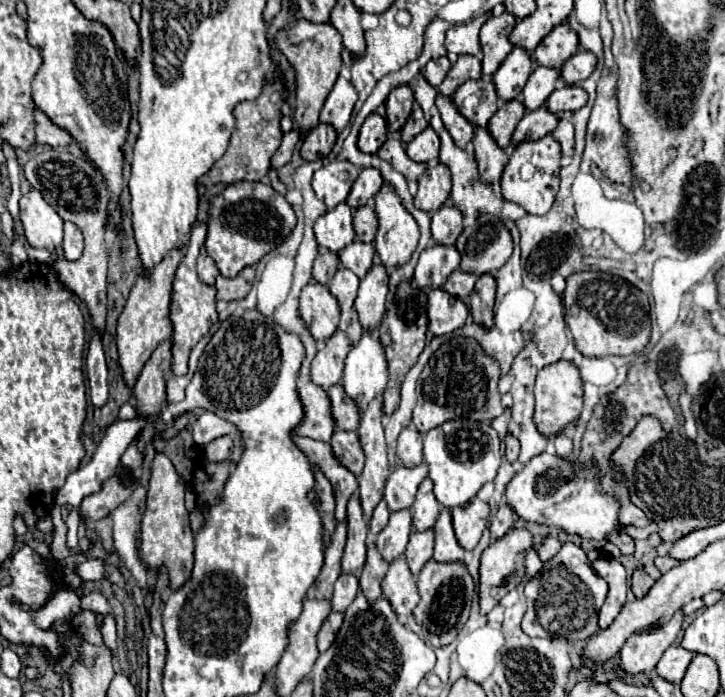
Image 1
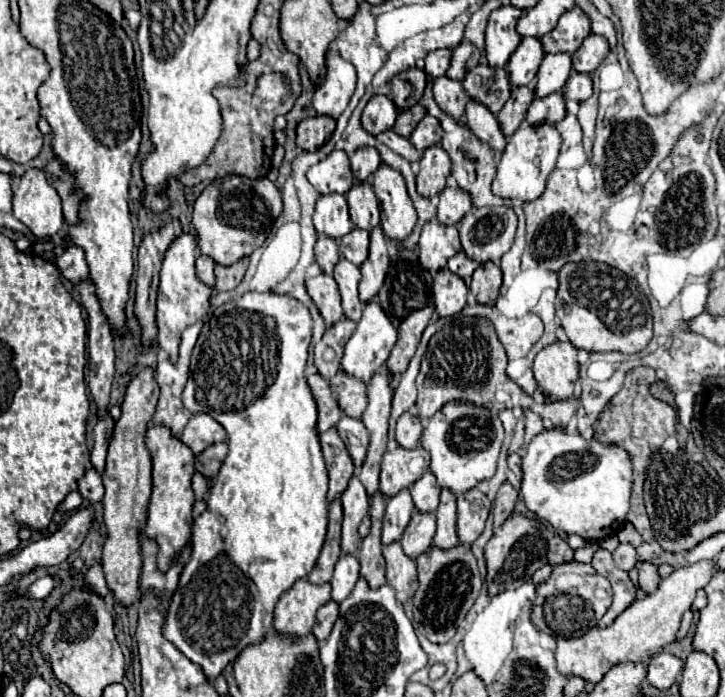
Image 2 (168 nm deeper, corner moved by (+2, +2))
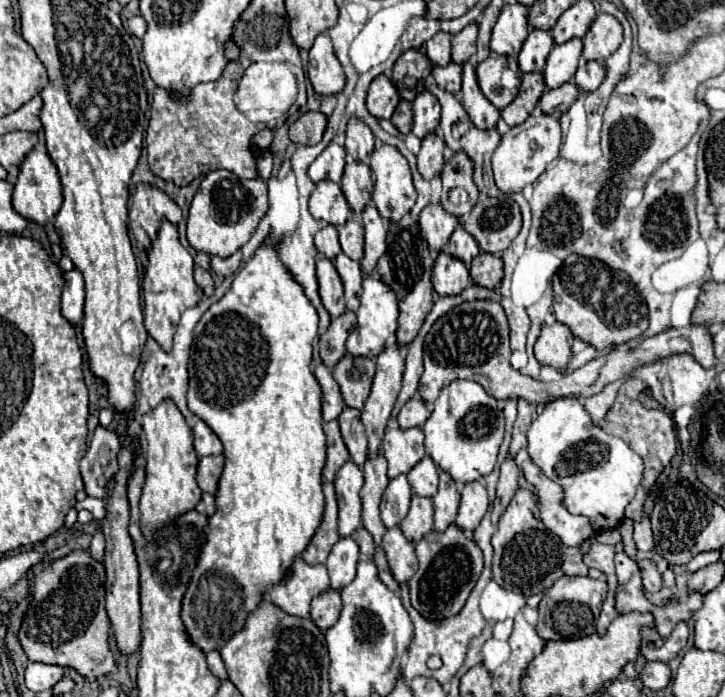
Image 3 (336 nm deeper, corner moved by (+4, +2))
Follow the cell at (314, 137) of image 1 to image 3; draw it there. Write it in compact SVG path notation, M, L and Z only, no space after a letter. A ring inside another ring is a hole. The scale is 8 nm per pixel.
M308 111L290 125L290 141L296 145L316 145L326 129L326 115L320 111Z

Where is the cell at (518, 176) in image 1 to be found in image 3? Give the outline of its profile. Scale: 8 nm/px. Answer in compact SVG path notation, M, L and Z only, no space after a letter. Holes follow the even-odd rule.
M532 113L522 125L510 127L510 131L502 135L502 141L496 147L494 157L492 157L492 171L494 171L496 185L504 193L522 191L524 185L534 183L544 173L544 169L554 159L558 159L560 145L562 145L560 121L556 117L552 117L552 115Z

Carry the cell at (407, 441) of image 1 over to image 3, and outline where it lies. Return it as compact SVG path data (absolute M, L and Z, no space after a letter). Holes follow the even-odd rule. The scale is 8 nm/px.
M414 395L412 399L408 399L408 403L404 403L404 407L398 413L398 423L402 429L410 429L410 427L422 427L424 421L428 419L430 411L428 405Z

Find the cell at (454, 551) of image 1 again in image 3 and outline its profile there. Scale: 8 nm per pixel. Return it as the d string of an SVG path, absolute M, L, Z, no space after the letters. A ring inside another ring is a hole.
M440 471L440 487L438 493L432 497L432 503L434 503L434 529L444 531L450 523L454 523L460 503L458 485L446 471Z

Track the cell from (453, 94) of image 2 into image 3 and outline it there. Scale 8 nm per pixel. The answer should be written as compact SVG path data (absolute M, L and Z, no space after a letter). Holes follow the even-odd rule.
M448 63L448 67L434 67L432 75L436 79L436 83L450 91L450 93L458 93L460 91L460 81L462 81L462 65L458 63Z

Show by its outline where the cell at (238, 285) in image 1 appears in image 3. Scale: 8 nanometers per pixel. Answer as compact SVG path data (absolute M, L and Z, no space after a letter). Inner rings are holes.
M236 251L234 255L222 259L222 257L210 257L210 267L212 271L218 275L218 277L228 277L228 275L234 275L242 265L242 253Z

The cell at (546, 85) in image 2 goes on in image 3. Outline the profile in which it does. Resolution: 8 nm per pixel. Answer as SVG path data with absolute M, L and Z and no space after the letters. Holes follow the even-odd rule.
M570 39L568 43L556 45L546 61L544 69L544 81L550 89L556 89L564 83L568 83L578 67L582 55L582 39Z

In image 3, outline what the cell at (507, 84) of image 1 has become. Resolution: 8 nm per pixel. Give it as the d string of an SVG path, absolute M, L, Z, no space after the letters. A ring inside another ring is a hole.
M534 29L530 31L528 39L522 45L522 51L518 55L518 65L522 73L530 73L530 71L544 71L546 65L546 57L554 47L554 39L550 35L550 31L544 29Z

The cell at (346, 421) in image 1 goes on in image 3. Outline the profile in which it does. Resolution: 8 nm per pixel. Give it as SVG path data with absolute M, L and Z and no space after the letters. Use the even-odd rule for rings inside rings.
M344 355L334 367L334 379L342 389L344 403L354 409L362 409L366 397L370 395L372 379L376 373L374 359Z

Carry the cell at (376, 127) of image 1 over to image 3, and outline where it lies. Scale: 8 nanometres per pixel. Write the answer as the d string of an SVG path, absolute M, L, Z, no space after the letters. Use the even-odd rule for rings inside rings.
M378 75L368 89L366 107L368 111L378 119L390 119L396 105L400 101L400 95L394 87L394 83L386 75Z

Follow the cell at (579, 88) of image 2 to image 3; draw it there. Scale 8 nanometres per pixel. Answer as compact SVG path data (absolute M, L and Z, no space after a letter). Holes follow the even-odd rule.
M582 61L576 71L576 85L582 91L594 91L600 87L600 83L606 79L606 67L598 61Z

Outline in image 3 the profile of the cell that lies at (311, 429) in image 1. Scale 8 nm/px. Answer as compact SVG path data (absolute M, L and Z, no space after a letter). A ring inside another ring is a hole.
M318 365L314 369L314 375L322 387L322 417L324 421L338 419L338 415L344 409L344 399L340 393L340 385L334 381L332 371L326 365Z

